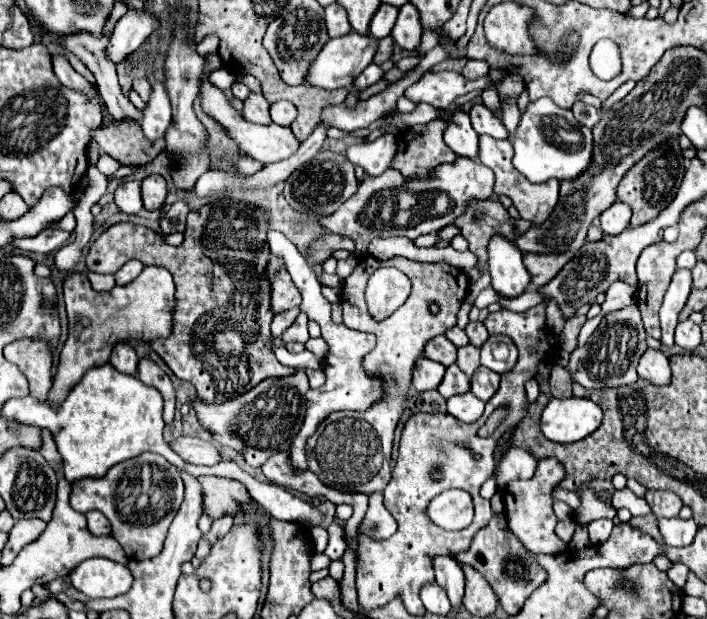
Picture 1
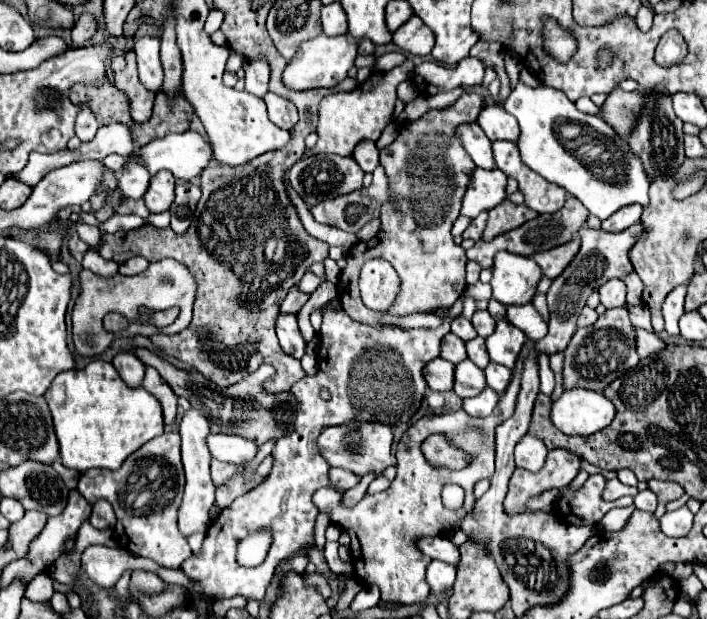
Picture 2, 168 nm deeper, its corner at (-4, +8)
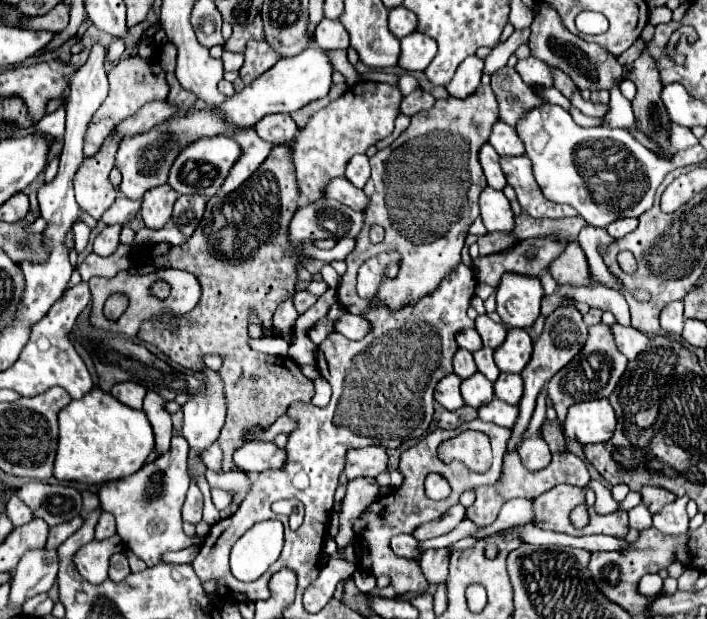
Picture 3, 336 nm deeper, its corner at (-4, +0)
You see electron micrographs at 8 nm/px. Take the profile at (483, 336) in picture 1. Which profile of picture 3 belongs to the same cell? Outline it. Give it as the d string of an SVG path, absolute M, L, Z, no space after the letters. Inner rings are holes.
M486 314L476 318L476 330L478 330L484 346L490 346L490 348L498 348L506 338L506 326L492 322Z

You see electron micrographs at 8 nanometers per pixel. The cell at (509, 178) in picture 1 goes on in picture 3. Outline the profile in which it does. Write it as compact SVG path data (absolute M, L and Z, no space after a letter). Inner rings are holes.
M526 156L518 158L500 158L502 172L508 180L508 184L516 190L518 202L524 212L528 212L534 218L566 218L576 216L574 208L566 204L554 204L542 196L542 190L538 190L538 184L532 176L532 164Z

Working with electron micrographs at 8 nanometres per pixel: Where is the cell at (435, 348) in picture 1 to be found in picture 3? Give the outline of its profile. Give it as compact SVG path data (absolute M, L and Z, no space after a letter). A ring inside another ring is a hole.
M458 348L456 354L454 354L454 372L460 376L460 378L466 378L466 376L472 376L476 372L476 364L474 364L474 358L470 352Z

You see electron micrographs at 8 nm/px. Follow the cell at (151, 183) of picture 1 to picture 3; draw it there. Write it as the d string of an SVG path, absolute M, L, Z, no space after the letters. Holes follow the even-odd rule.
M168 184L156 186L150 192L146 192L146 196L142 200L142 210L140 210L144 224L154 230L162 228L172 216L172 206L174 206L176 198L178 198L178 194Z

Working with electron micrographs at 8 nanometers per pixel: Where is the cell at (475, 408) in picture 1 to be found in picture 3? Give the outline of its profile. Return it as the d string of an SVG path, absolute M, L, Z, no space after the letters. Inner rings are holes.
M494 398L492 402L484 404L478 408L478 418L484 420L484 422L494 422L498 426L506 426L506 428L512 428L514 426L514 420L518 416L518 406L512 406L512 404L506 404L498 398Z

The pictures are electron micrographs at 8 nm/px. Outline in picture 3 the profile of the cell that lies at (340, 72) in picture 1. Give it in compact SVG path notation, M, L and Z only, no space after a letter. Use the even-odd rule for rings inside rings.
M308 46L298 56L280 58L270 68L270 72L264 72L258 80L254 80L242 92L236 92L234 96L230 96L222 104L222 108L204 110L204 112L192 110L182 118L164 120L162 124L154 126L152 130L148 130L144 134L124 138L116 152L116 168L122 172L120 194L124 194L130 200L142 200L150 188L166 184L168 170L170 170L176 154L182 150L182 146L186 146L186 140L192 142L196 138L216 136L228 128L254 126L260 118L264 118L268 114L294 112L294 110L300 110L302 106L306 106L308 102L324 98L332 86L332 72L334 72L334 68L332 68L328 52Z

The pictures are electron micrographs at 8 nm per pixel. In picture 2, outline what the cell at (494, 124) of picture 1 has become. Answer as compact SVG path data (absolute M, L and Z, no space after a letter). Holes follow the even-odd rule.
M496 104L486 106L478 116L478 124L492 142L494 140L518 142L518 136L520 136L518 122L502 106L496 106Z

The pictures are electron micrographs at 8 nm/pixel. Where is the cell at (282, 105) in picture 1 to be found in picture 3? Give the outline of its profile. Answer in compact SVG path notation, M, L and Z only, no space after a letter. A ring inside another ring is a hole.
M274 114L274 116L264 116L256 124L256 132L266 142L272 142L272 144L286 142L286 144L290 144L298 134L298 126L290 118L290 114Z

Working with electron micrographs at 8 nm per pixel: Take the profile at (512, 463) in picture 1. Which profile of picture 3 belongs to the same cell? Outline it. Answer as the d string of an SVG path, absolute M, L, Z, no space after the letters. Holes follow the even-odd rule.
M536 436L536 438L526 438L520 446L518 446L518 454L520 454L520 460L522 464L534 472L534 470L542 470L546 468L546 464L550 464L550 450L548 450L548 444Z

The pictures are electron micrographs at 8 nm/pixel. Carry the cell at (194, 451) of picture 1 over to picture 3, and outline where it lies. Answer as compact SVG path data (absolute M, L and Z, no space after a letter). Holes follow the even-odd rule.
M246 442L242 448L236 448L232 460L240 470L260 474L268 468L282 468L286 452L274 442Z

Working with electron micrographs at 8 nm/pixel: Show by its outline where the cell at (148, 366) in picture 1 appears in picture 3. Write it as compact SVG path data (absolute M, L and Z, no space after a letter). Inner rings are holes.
M148 392L144 398L144 408L142 408L154 428L154 438L156 438L156 452L162 454L170 448L170 438L172 438L172 418L170 412L164 406L164 400L156 392Z

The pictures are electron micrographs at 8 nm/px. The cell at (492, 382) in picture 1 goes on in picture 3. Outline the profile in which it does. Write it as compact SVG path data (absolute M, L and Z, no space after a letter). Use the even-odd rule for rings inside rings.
M500 374L498 380L494 382L494 394L508 404L518 404L522 398L520 374Z

